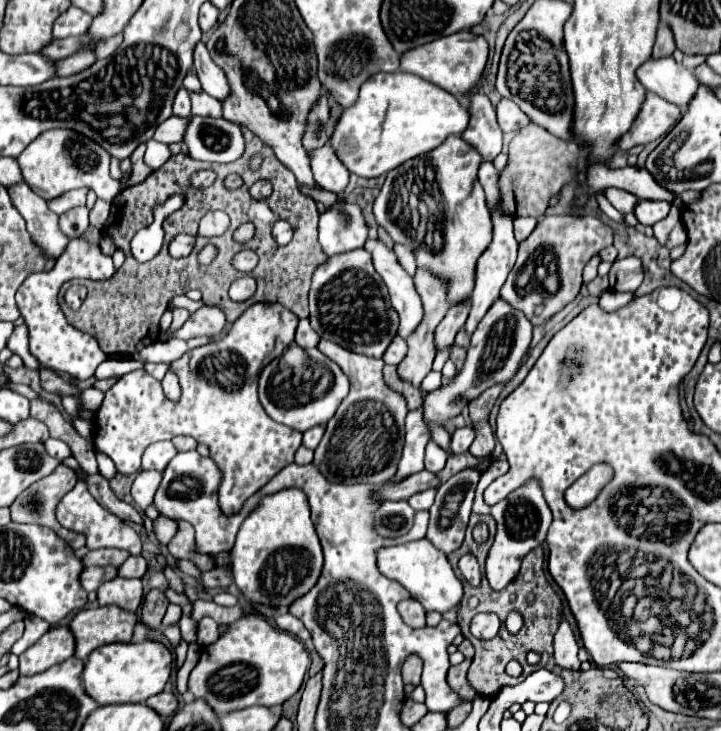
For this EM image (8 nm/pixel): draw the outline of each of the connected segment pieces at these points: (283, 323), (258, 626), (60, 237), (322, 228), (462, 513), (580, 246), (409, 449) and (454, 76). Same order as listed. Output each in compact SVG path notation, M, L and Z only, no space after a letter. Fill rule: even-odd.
M264 302L250 306L232 322L220 342L194 348L172 362L172 370L178 374L182 390L178 402L166 398L160 382L146 370L134 370L122 376L106 392L104 402L96 412L96 450L110 456L120 474L136 474L140 472L140 458L146 446L182 434L192 436L198 442L208 444L210 456L224 474L218 492L222 510L226 514L238 512L246 498L294 462L294 452L302 444L302 434L298 430L274 422L264 412L256 392L262 368L292 344L296 324L298 316L282 304Z
M260 614L230 624L230 630L214 644L200 648L200 660L190 672L188 692L202 698L216 714L228 714L254 704L276 706L294 696L308 672L310 656L294 636L270 626Z
M26 184L10 186L8 194L10 194L16 210L26 220L32 240L44 250L46 256L58 258L64 252L68 238L60 232L58 216L54 212L50 212L46 200L34 196L34 192Z
M340 198L320 214L318 240L328 256L362 248L368 238L368 224L358 204Z
M464 468L458 474L450 476L436 494L436 502L430 508L430 526L426 532L426 538L444 554L452 554L454 550L458 550L464 542L464 534L466 534L466 526L468 526L468 516L472 510L472 500L474 500L474 490L476 484L480 480L480 474L472 468Z
M570 214L546 216L546 218L538 220L534 232L520 244L518 260L516 260L506 284L502 286L500 296L504 300L508 300L514 308L522 310L528 316L528 320L538 326L538 324L546 322L552 314L556 314L558 310L562 310L566 304L570 304L576 298L576 294L582 288L582 270L584 270L586 262L594 254L598 254L602 248L606 248L610 244L612 244L612 228L608 224L604 224L600 218L596 218L596 216L570 216ZM552 270L556 270L556 274L558 274L558 290L556 292L548 292L544 288L544 280L550 276Z
M420 406L414 412L408 412L408 416L406 416L402 460L400 460L396 476L390 478L388 482L404 480L406 476L410 476L414 472L422 472L422 468L424 468L424 448L426 448L428 440L430 440L430 430L428 430L428 424L424 420L422 406Z
M470 30L456 32L452 36L444 36L422 48L412 48L400 56L400 70L416 74L450 94L464 94L476 86L488 62L488 42L482 36L472 34Z

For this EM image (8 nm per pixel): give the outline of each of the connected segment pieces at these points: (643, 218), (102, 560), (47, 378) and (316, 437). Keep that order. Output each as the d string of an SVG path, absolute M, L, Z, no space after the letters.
M640 200L634 208L634 216L638 218L640 224L654 226L658 220L666 218L670 210L670 202L664 200Z
M100 548L92 550L88 556L84 556L84 566L120 566L130 554L122 552L118 548Z
M40 368L40 386L50 392L50 394L56 394L60 398L64 396L78 396L80 394L80 388L74 384L74 382L66 382L60 374L56 374L54 370L50 368Z
M314 426L314 428L310 428L310 430L306 430L304 432L304 444L308 446L308 448L316 448L318 446L318 442L322 440L322 434L324 434L324 430L326 430L326 426Z

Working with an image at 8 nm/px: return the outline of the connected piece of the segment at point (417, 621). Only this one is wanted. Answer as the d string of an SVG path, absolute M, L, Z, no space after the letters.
M414 598L400 602L398 612L408 626L426 626L426 610Z

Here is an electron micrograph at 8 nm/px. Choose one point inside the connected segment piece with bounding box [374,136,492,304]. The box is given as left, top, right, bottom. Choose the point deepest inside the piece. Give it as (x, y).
(417, 193)

